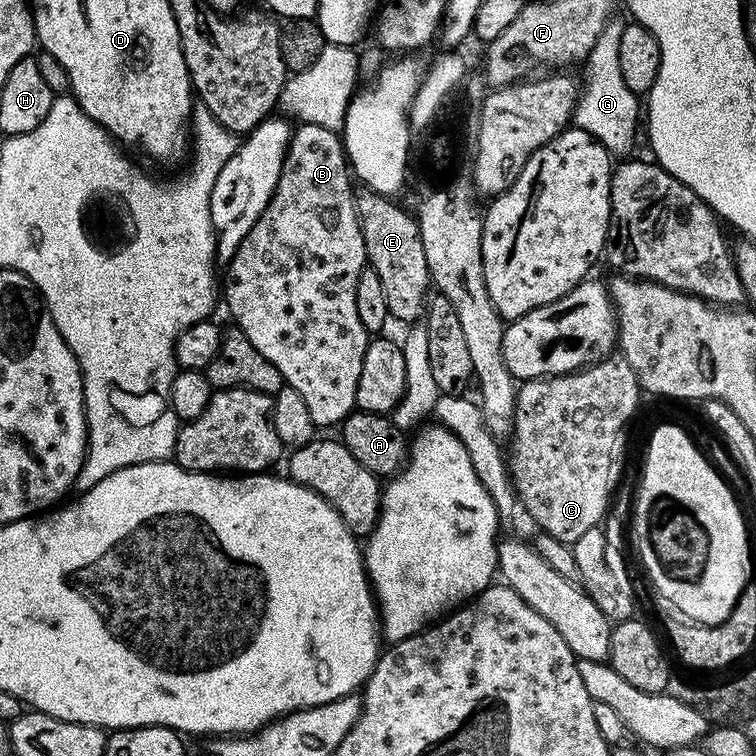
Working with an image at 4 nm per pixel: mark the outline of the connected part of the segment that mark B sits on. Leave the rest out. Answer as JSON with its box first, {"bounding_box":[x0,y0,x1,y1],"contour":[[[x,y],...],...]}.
{"bounding_box":[222,123,370,430],"contour":[[[301,123],[299,127],[292,133],[288,152],[284,156],[282,174],[276,183],[272,200],[266,206],[266,210],[262,210],[258,222],[254,222],[250,234],[246,234],[246,238],[242,238],[242,246],[238,246],[232,261],[226,265],[228,277],[225,280],[223,277],[222,280],[222,300],[223,303],[224,300],[228,303],[228,312],[236,319],[233,320],[235,327],[241,328],[246,334],[246,338],[250,338],[250,342],[254,342],[256,349],[262,353],[262,358],[270,358],[270,362],[274,362],[274,366],[278,366],[285,385],[298,390],[298,394],[302,394],[306,407],[310,409],[310,418],[314,418],[317,429],[324,430],[324,428],[332,427],[335,429],[337,426],[343,425],[350,413],[357,411],[358,377],[362,375],[362,358],[366,354],[370,334],[362,326],[362,321],[358,319],[358,306],[354,302],[354,290],[358,286],[358,274],[362,274],[368,255],[362,242],[360,219],[356,213],[356,192],[354,187],[352,188],[354,180],[350,175],[348,158],[344,155],[343,139],[337,133],[326,130],[317,124]]]}

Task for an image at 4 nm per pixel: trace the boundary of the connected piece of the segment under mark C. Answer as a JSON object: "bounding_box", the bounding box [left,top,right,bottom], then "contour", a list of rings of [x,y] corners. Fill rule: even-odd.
{"bounding_box":[510,354,642,544],"contour":[[[613,354],[597,364],[589,364],[586,368],[581,368],[579,372],[570,372],[567,376],[546,376],[543,380],[525,380],[516,390],[516,412],[512,416],[512,430],[510,441],[512,440],[512,460],[510,458],[511,484],[515,489],[519,503],[526,511],[532,515],[532,520],[537,524],[537,529],[550,533],[554,538],[558,538],[567,544],[573,544],[586,530],[597,527],[601,523],[600,519],[608,512],[608,495],[612,492],[612,484],[620,480],[620,475],[624,472],[624,447],[628,444],[628,423],[632,420],[632,415],[636,412],[636,407],[640,404],[642,389],[630,362],[626,362],[623,356]]]}

